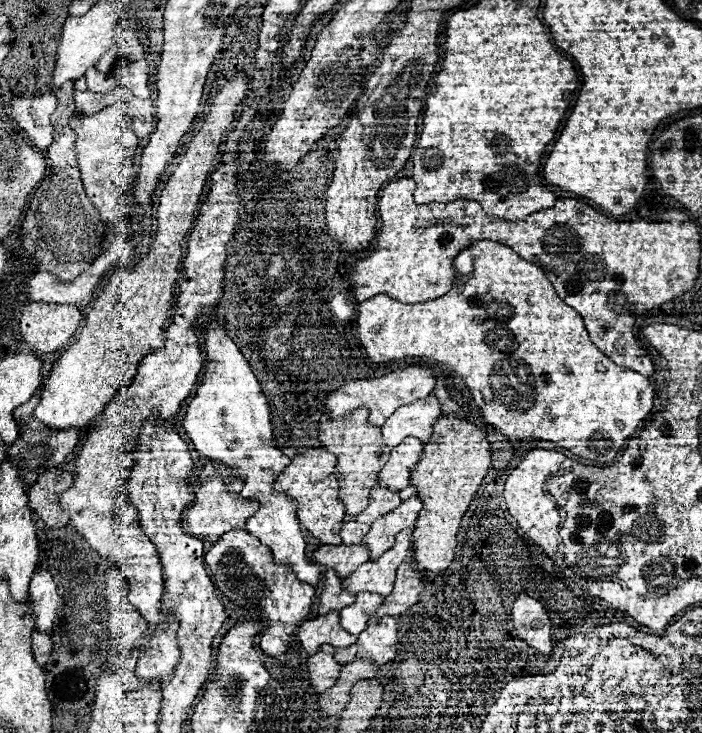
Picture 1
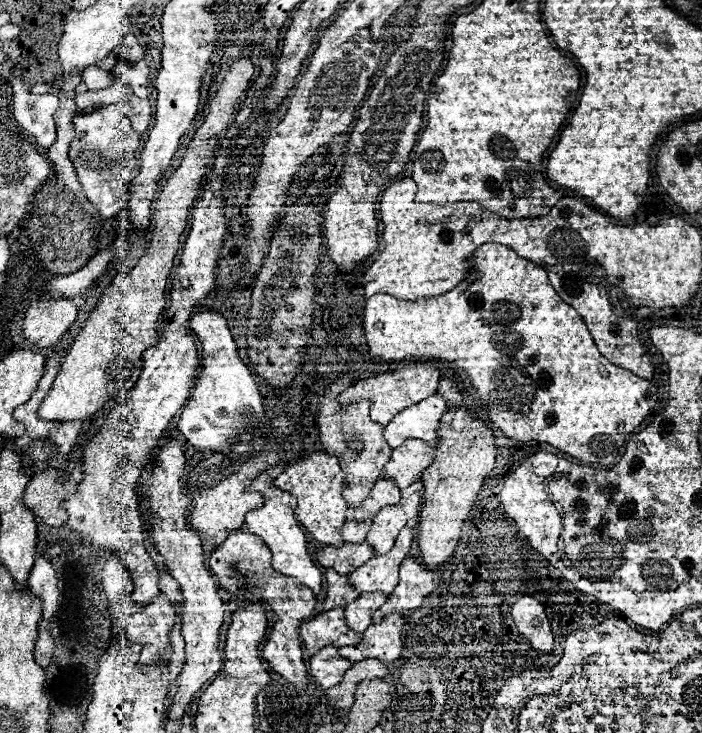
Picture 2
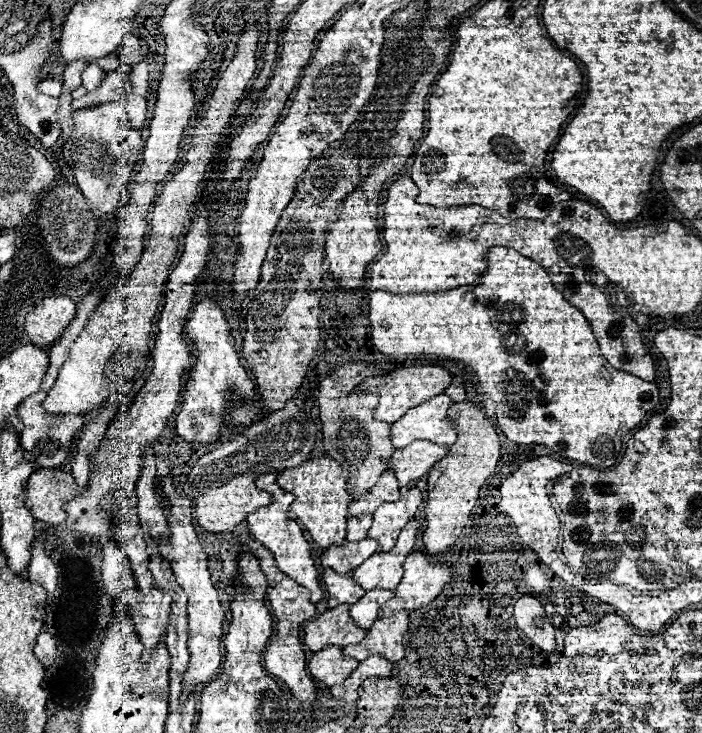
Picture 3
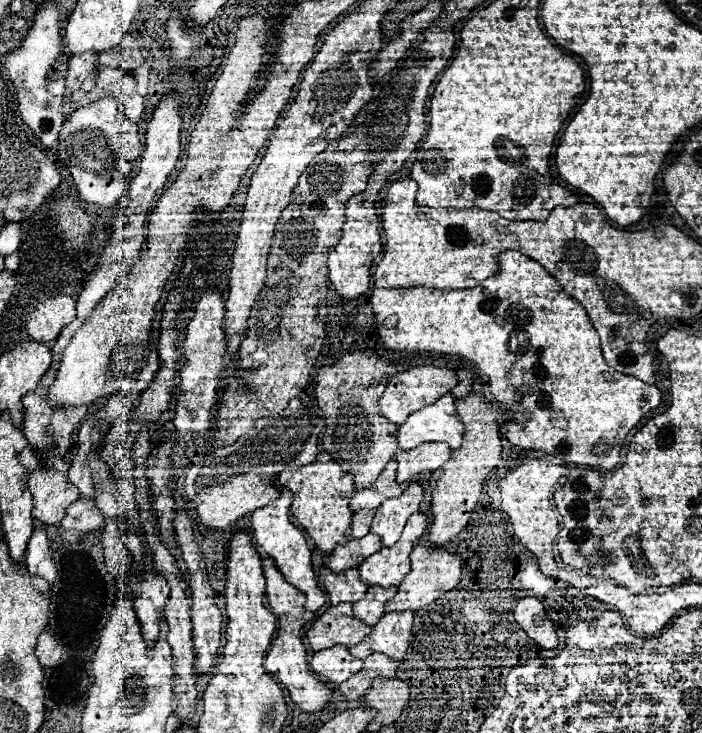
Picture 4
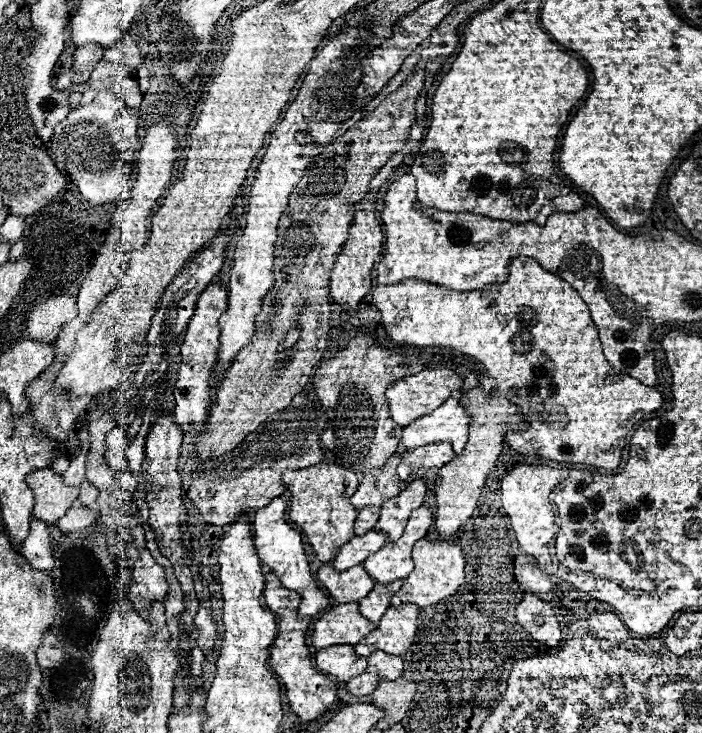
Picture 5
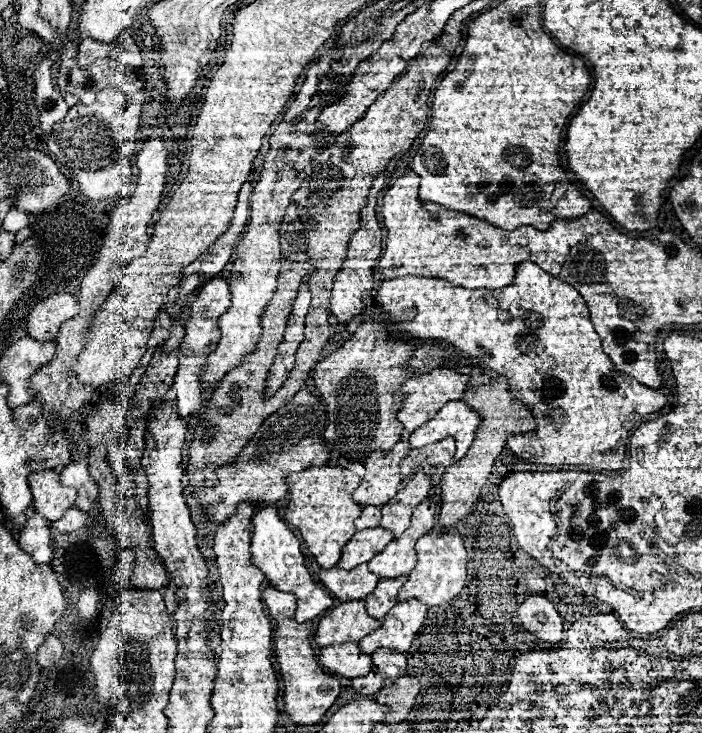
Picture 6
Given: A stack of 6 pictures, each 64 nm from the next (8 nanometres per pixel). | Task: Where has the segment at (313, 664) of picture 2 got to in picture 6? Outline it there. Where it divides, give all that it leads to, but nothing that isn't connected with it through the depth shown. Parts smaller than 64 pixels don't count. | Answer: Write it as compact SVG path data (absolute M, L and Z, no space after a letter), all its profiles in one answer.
M344 642L338 646L324 646L318 656L320 666L324 666L330 674L344 678L358 678L368 674L372 658L360 652L360 646L354 642Z

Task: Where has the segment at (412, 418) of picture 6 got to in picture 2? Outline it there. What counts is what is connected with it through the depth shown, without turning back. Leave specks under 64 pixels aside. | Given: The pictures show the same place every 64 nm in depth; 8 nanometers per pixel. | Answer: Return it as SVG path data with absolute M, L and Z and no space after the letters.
M429 361L423 363L414 362L404 366L402 370L378 374L378 376L368 378L368 380L358 380L350 388L340 392L336 400L342 406L356 404L356 402L362 402L362 400L370 400L372 402L372 420L382 424L382 426L386 426L386 422L390 422L390 418L394 418L394 414L398 414L406 406L412 406L412 404L422 402L428 396L436 394L438 382L440 382L440 372L438 372L436 366L432 365Z

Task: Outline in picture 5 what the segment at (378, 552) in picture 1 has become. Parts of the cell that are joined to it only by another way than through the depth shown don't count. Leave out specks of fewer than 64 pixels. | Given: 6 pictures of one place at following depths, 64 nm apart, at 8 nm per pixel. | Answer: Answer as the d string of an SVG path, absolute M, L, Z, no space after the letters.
M412 480L406 486L406 490L402 490L398 496L394 496L382 504L380 518L374 526L374 530L388 534L388 542L396 542L402 536L410 514L422 506L424 494L426 494L426 482Z

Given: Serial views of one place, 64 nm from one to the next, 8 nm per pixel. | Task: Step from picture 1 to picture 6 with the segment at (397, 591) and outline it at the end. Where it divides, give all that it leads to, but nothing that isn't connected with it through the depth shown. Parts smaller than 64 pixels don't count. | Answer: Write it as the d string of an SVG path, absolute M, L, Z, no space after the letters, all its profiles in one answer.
M454 530L450 532L428 532L416 542L418 564L410 572L408 582L398 592L398 602L416 598L426 606L440 606L452 598L456 598L466 586L466 548L462 544L462 536Z

